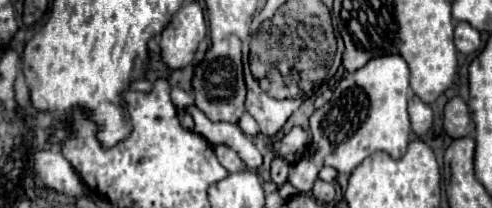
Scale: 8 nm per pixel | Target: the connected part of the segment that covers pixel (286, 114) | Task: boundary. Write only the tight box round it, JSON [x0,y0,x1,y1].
[242,44,303,138]

